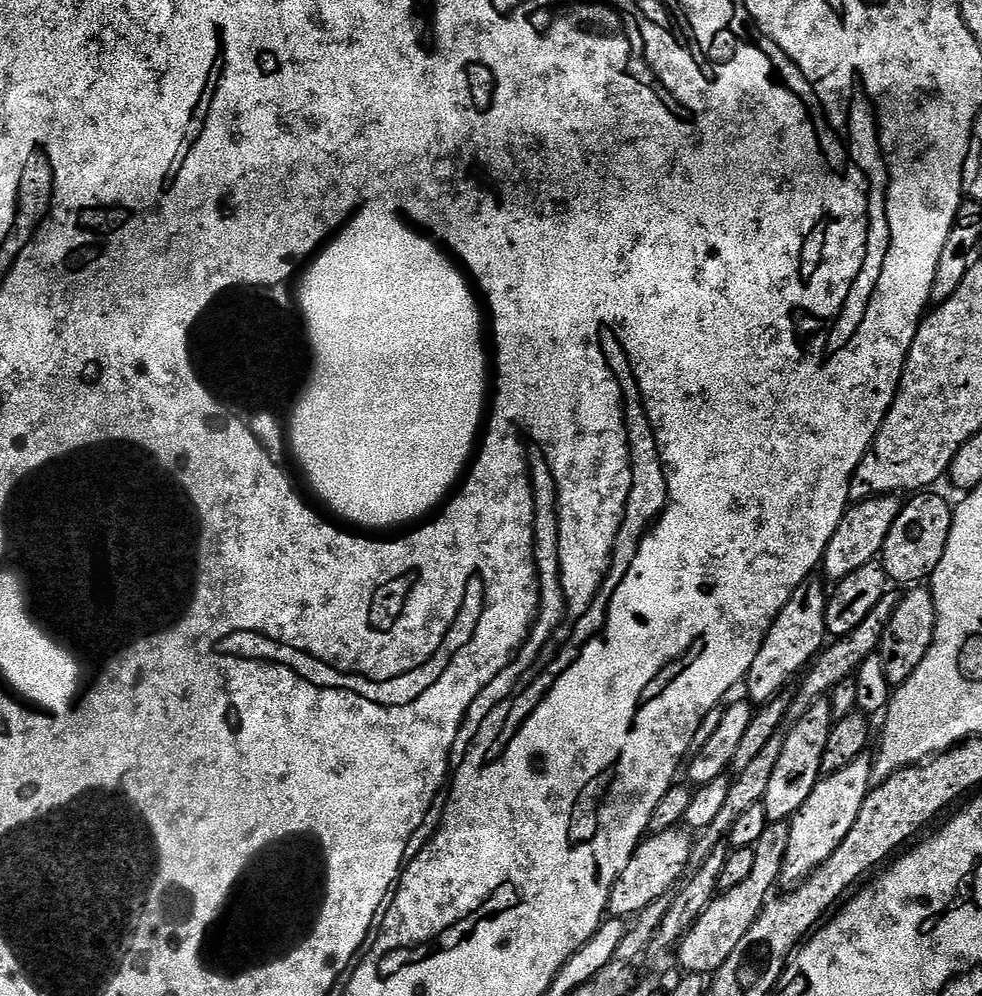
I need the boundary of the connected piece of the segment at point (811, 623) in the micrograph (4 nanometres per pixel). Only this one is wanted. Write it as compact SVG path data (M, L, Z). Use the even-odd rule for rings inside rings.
M816 579L804 580L802 586L798 586L798 590L794 590L794 594L790 594L790 602L786 602L786 606L782 606L778 618L774 618L774 622L762 642L762 650L758 650L758 655L754 657L754 662L750 665L746 677L749 696L747 699L753 705L765 704L766 701L781 695L787 689L784 687L792 679L795 681L825 647L828 636L826 606L829 593L826 588L824 592L825 581Z

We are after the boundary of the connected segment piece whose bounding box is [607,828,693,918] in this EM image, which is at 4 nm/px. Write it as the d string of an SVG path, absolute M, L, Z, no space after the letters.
M671 828L665 832L657 832L641 840L636 853L626 862L626 870L618 874L618 882L610 890L607 915L612 918L634 918L654 898L669 895L685 879L690 862L693 837L687 831Z

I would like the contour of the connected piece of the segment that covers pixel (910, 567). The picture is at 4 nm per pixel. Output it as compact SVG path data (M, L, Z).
M921 490L909 500L912 501L909 504L907 501L901 507L898 518L894 518L894 526L890 526L886 534L882 553L884 572L893 585L916 586L927 581L938 562L942 562L952 529L953 505L948 505L936 490Z

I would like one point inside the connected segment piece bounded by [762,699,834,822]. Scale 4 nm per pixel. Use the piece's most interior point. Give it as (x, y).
(798, 771)

